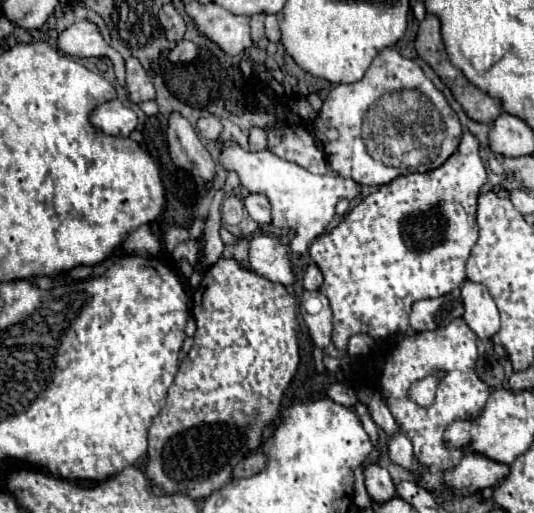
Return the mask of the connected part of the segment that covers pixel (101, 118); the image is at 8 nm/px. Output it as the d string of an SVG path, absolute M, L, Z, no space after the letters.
M110 100L110 102L102 104L102 106L98 106L92 112L90 120L102 132L106 132L110 136L124 136L124 138L138 124L136 112L132 108L128 108L128 106L124 106L120 100Z

